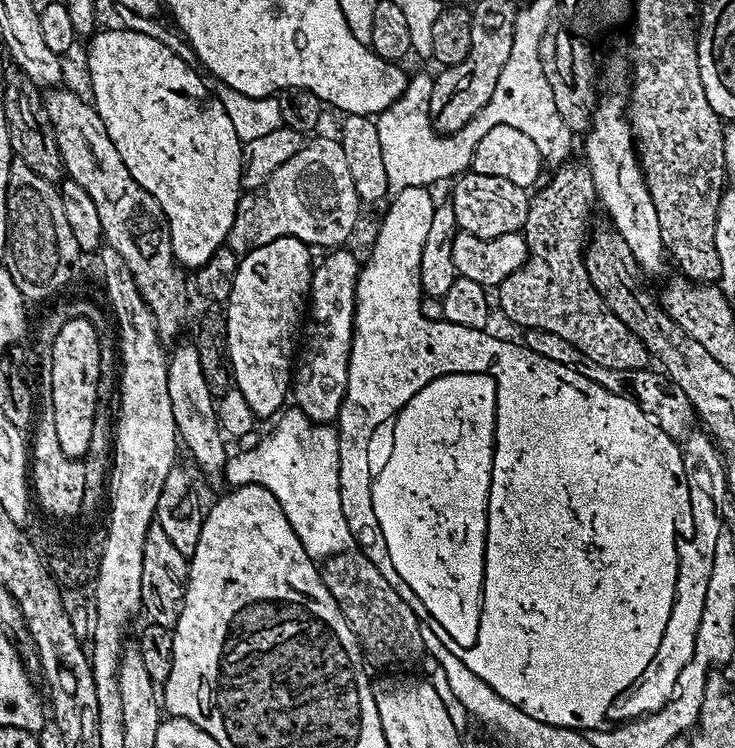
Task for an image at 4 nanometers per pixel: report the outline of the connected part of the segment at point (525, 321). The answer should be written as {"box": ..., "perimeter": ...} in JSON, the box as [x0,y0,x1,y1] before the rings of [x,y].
{"box":[494,258,649,370],"perimeter":[[[530,258],[495,289],[494,300],[500,303],[505,318],[517,324],[520,330],[537,328],[558,334],[558,338],[566,338],[570,346],[582,350],[582,354],[598,362],[598,366],[606,366],[610,370],[649,367],[646,346],[638,334],[626,326],[626,322],[609,310],[598,290],[594,290],[583,262],[567,264],[564,260]]]}

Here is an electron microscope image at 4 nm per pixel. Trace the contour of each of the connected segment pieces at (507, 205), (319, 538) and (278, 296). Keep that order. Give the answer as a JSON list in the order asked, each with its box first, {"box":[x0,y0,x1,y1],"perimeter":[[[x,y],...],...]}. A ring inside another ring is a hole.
[{"box":[450,170,530,238],"perimeter":[[[471,170],[465,171],[455,184],[450,203],[459,231],[469,232],[478,238],[498,238],[523,229],[530,199],[525,189],[514,186],[514,182],[506,182],[504,178],[494,178]]]},{"box":[223,406,354,562],"perimeter":[[[295,406],[289,407],[276,422],[277,424],[273,426],[269,436],[261,435],[258,446],[254,446],[254,450],[237,451],[229,459],[228,463],[224,465],[223,479],[228,479],[232,488],[257,484],[270,490],[270,494],[274,494],[274,498],[278,498],[278,506],[282,506],[294,534],[298,534],[306,554],[312,560],[323,562],[330,556],[338,555],[339,552],[349,551],[353,547],[354,541],[350,534],[350,526],[346,522],[346,514],[342,514],[337,429],[328,424],[313,422],[306,413]]]},{"box":[226,236,314,418],"perimeter":[[[283,236],[243,253],[236,265],[234,290],[230,290],[226,304],[228,353],[234,387],[258,418],[275,417],[285,407],[284,396],[286,400],[290,392],[294,371],[292,335],[301,331],[302,309],[312,286],[314,259],[308,252],[309,245],[293,236]]]}]

